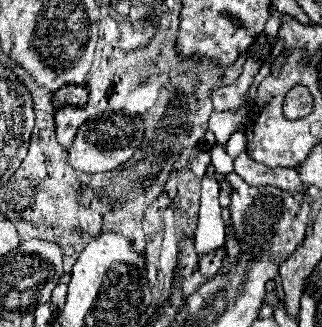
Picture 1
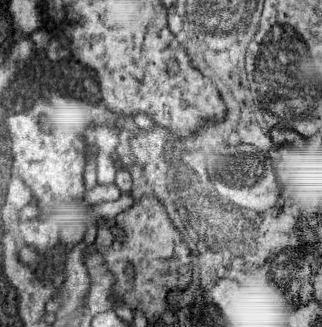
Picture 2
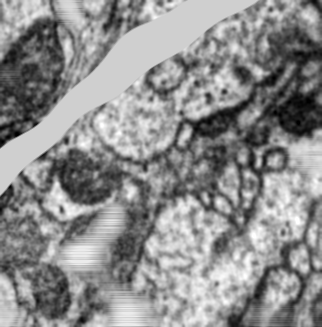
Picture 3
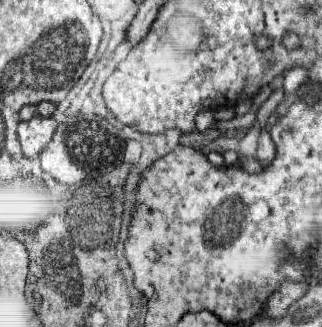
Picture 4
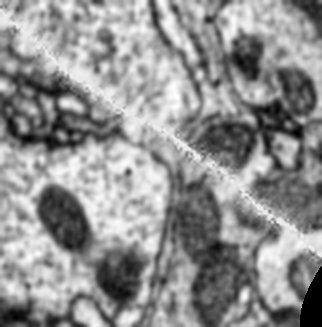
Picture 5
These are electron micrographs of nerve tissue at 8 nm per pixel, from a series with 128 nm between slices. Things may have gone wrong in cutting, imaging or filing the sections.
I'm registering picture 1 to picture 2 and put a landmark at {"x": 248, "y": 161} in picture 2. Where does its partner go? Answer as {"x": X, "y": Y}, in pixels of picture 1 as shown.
{"x": 94, "y": 127}

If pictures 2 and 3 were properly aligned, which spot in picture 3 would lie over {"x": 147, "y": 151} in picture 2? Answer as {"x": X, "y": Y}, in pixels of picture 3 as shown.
{"x": 179, "y": 154}

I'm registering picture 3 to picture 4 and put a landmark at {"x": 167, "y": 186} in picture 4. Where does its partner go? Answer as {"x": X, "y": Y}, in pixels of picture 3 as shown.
{"x": 159, "y": 224}

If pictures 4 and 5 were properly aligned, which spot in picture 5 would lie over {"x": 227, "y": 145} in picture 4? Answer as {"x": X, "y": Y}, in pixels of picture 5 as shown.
{"x": 62, "y": 129}

